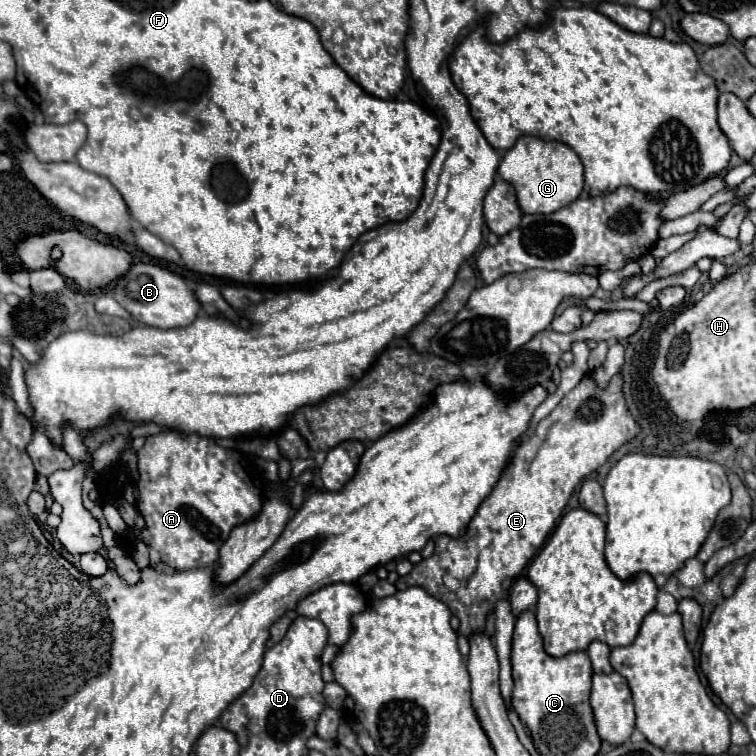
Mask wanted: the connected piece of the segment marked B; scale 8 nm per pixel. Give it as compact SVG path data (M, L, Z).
M135 263L131 269L117 279L113 287L113 295L121 307L125 307L133 319L141 321L143 325L159 327L159 329L173 329L179 325L191 325L191 321L199 313L199 301L195 301L193 291L185 285L185 281L153 263Z

